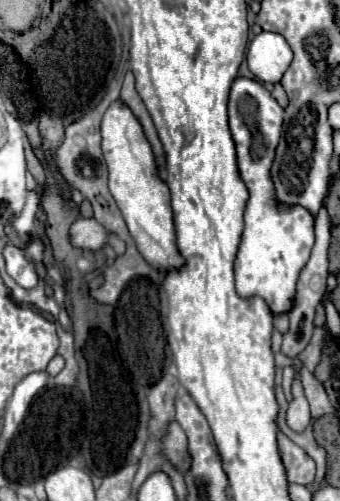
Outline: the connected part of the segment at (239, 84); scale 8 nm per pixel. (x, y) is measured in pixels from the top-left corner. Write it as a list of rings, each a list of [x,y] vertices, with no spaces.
[[[235,78],[229,94],[229,128],[237,148],[239,174],[251,194],[245,210],[245,230],[235,258],[235,288],[243,298],[261,296],[275,314],[291,310],[299,272],[309,260],[315,242],[311,214],[301,206],[277,206],[273,200],[269,168],[279,144],[281,124],[283,108],[271,92],[257,80]]]

